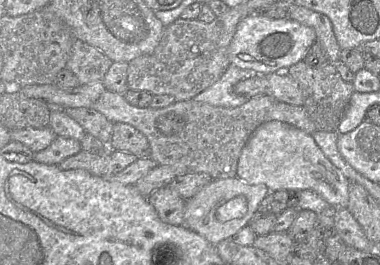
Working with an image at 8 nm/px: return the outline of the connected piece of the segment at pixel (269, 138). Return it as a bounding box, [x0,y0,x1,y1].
[236,120,350,208]

